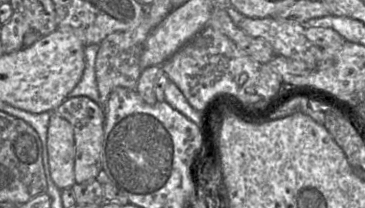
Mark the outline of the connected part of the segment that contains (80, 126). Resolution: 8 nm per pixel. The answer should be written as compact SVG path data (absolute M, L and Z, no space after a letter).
M84 96L67 98L55 111L73 127L75 140L75 184L95 180L102 174L100 154L104 136L105 110L98 102Z

